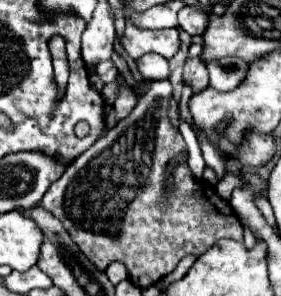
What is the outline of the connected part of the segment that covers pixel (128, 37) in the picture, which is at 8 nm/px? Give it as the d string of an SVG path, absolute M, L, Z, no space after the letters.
M127 22L123 36L123 50L133 60L141 58L147 52L157 52L163 58L171 58L179 48L179 32L175 28L169 30L139 30L131 22Z

